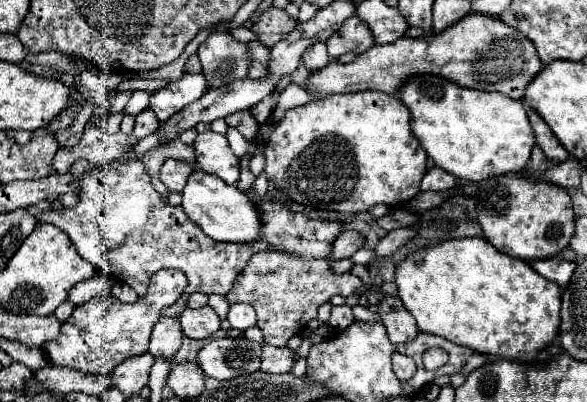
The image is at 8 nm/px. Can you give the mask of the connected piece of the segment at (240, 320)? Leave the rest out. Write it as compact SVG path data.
M234 304L230 306L228 322L236 330L246 330L250 326L256 326L256 312L250 304Z

